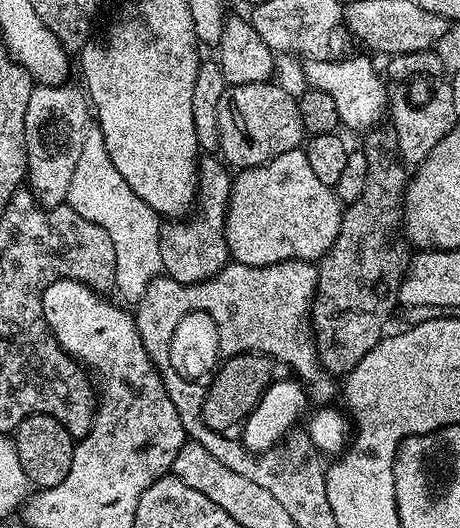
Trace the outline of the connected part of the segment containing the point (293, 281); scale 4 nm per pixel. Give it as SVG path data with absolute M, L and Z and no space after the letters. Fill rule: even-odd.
M286 260L273 266L229 262L219 275L200 284L182 284L166 274L155 277L137 302L139 309L134 309L135 325L190 439L213 444L203 442L205 426L219 442L235 440L234 433L251 413L251 402L219 402L215 412L207 412L202 403L219 365L243 352L263 353L279 364L288 364L312 401L333 401L336 377L324 370L309 331L311 304L318 291L319 270L310 260ZM207 414L215 414L215 420L206 420Z

